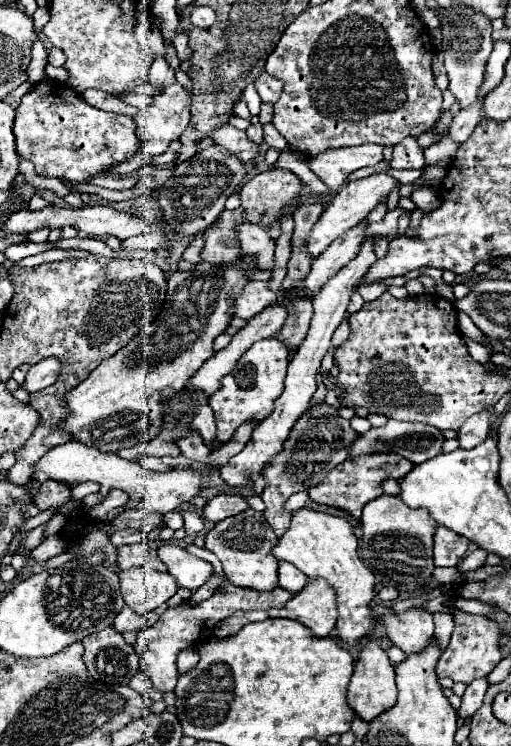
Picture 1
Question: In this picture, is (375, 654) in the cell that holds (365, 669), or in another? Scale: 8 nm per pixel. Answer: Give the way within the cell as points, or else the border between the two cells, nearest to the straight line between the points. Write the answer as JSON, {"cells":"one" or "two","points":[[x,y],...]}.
{"cells":"one","points":[[372,662]]}

